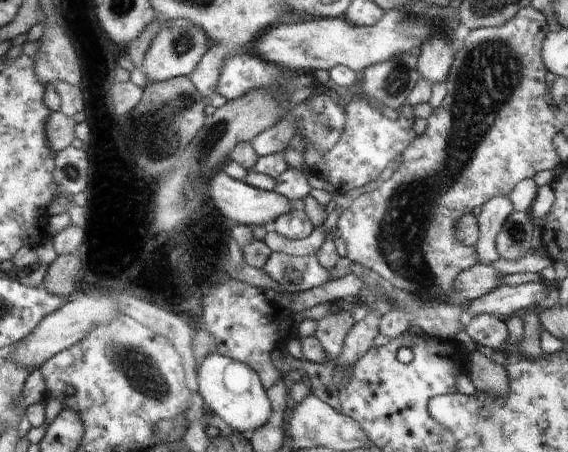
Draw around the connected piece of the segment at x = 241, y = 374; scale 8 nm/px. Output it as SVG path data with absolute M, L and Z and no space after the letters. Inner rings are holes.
M213 351L198 365L197 379L197 391L204 399L206 407L220 417L229 430L249 435L268 422L272 413L271 400L262 386L259 375L248 364Z

